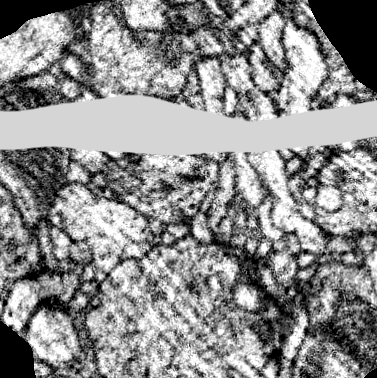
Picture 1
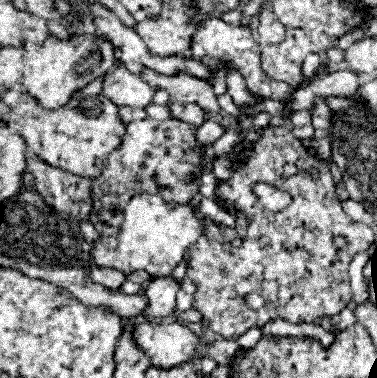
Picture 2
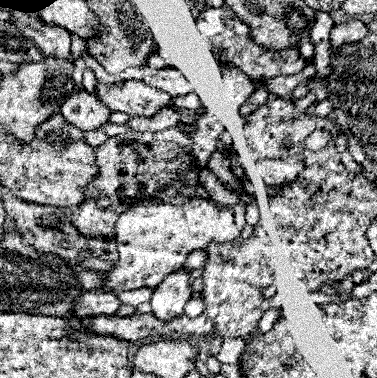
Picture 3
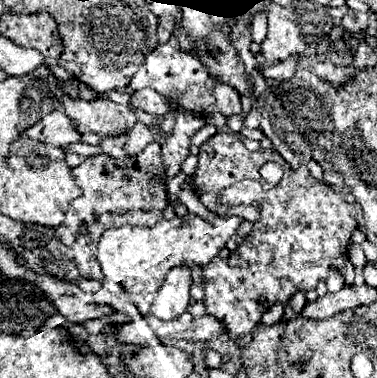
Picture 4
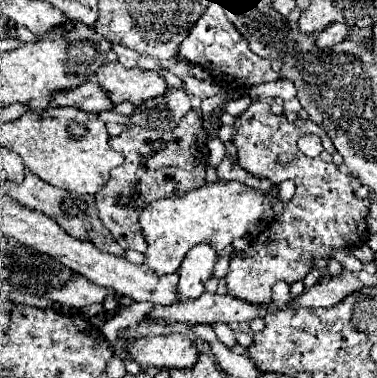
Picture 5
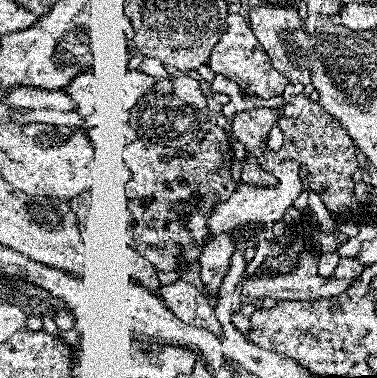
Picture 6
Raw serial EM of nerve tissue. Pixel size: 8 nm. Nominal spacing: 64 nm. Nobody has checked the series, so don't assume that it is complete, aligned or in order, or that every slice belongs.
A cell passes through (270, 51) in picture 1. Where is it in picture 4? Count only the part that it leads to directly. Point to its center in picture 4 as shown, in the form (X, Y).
(40, 32)

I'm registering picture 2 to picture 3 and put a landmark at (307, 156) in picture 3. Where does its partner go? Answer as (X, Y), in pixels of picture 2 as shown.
(305, 183)

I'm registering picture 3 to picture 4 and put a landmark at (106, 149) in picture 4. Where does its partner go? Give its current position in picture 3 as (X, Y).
(128, 129)

